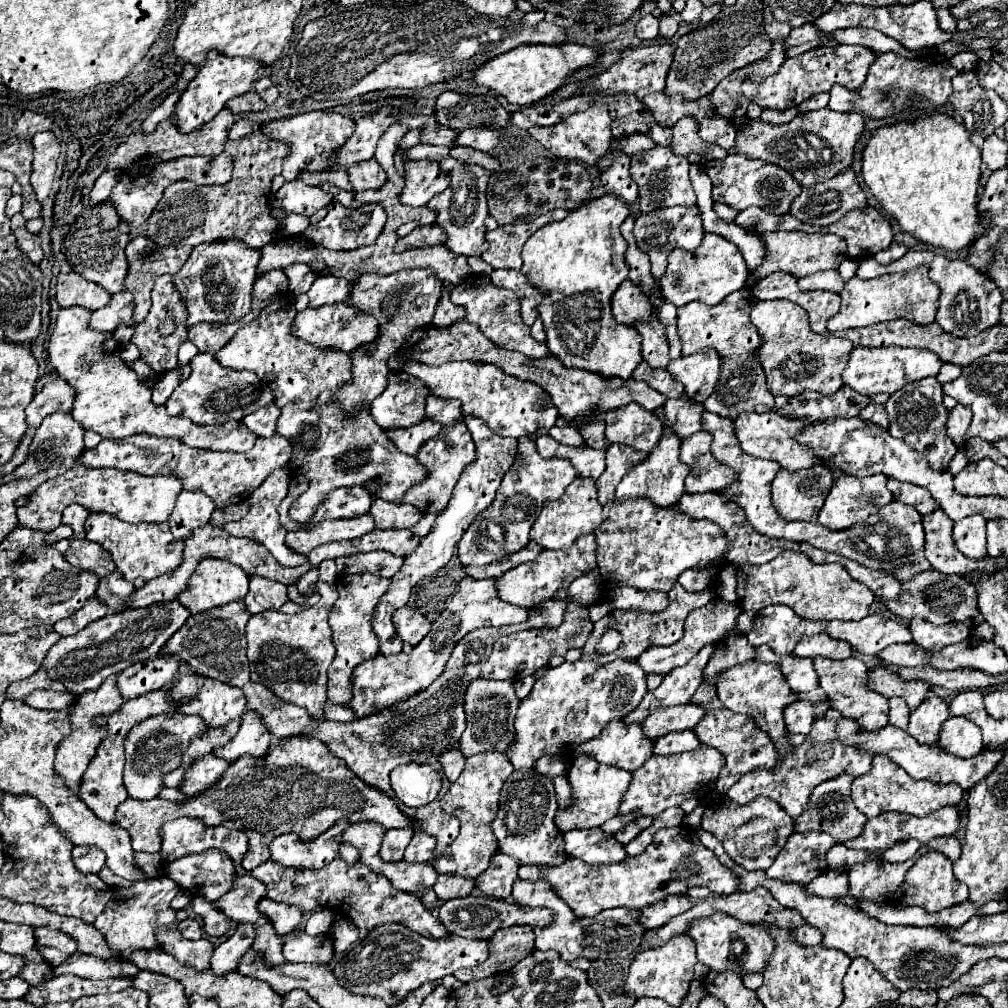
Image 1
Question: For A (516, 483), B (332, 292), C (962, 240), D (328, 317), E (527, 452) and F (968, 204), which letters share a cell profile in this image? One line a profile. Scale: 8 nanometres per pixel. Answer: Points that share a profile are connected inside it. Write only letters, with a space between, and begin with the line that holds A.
A E
B
C F
D

